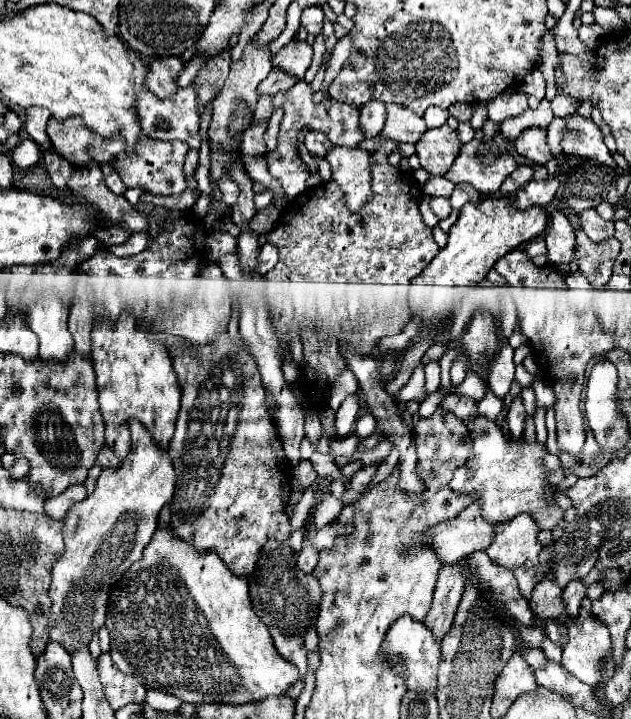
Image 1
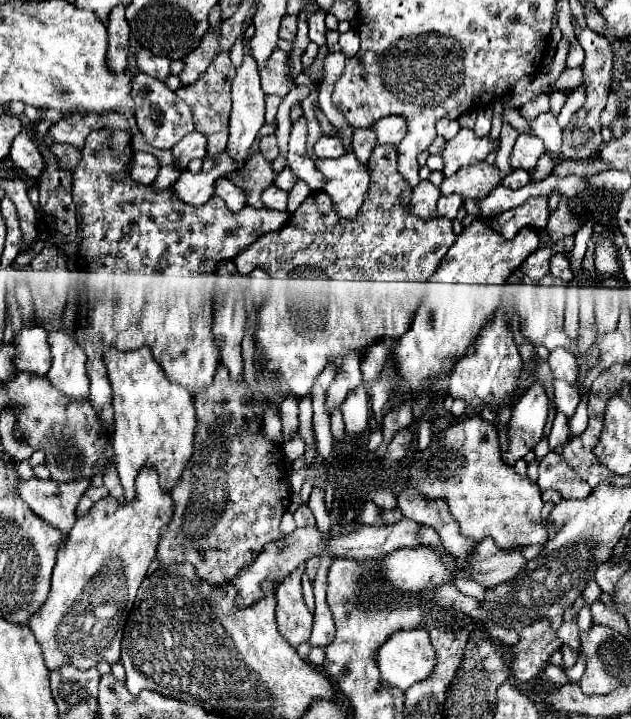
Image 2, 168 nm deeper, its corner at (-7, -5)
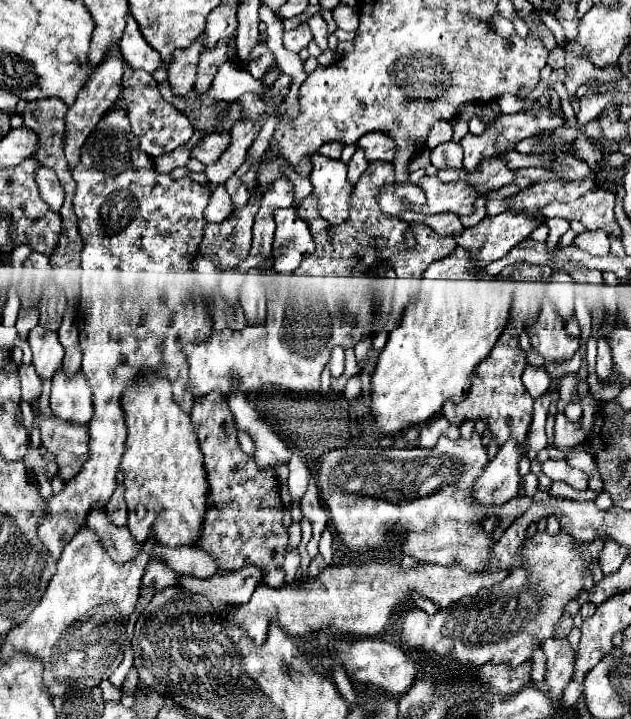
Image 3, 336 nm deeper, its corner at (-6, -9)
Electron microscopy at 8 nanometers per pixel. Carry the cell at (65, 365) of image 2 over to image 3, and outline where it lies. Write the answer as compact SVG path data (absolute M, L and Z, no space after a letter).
M62 370L52 378L50 408L62 422L88 426L92 420L92 390L82 372L68 378Z

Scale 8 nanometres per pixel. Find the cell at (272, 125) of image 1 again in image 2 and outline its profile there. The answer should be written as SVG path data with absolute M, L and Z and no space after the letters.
M269 134L269 136L263 136L261 138L261 146L259 146L261 154L267 158L267 160L275 160L279 156L279 146L277 146L277 138L275 134Z

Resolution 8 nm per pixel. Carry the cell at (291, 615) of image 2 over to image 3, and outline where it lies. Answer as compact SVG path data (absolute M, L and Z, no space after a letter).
M310 478L310 484L308 484L308 492L306 496L302 498L302 514L310 520L312 524L312 538L306 546L308 554L310 556L316 556L318 554L318 542L320 542L320 536L328 524L328 514L324 510L324 506L320 504L318 500L318 488L316 488L316 480Z

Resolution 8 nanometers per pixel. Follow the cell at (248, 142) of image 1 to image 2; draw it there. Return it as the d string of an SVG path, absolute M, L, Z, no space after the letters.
M253 154L247 160L243 172L237 176L231 176L231 180L239 188L245 190L247 204L253 208L263 208L263 202L259 200L259 196L273 182L273 178L275 178L275 174L273 174L271 162L263 154Z

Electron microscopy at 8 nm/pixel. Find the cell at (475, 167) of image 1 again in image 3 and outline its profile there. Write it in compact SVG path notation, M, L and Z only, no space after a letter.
M422 176L418 186L426 194L424 206L408 206L418 214L452 212L456 216L470 216L474 212L476 190L464 182L440 182L438 176Z

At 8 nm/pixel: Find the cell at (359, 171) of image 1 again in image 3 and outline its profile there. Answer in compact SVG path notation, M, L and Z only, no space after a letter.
M314 154L312 162L312 194L318 198L318 212L330 224L342 224L348 218L348 198L352 186L346 180L348 166L340 160Z

